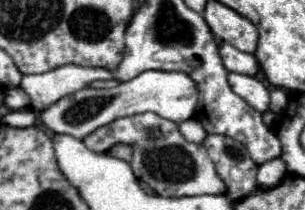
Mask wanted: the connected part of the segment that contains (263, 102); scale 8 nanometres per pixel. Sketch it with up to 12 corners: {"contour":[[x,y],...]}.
{"contour":[[230,73],[236,95],[260,113],[268,111],[270,97],[256,77]]}

